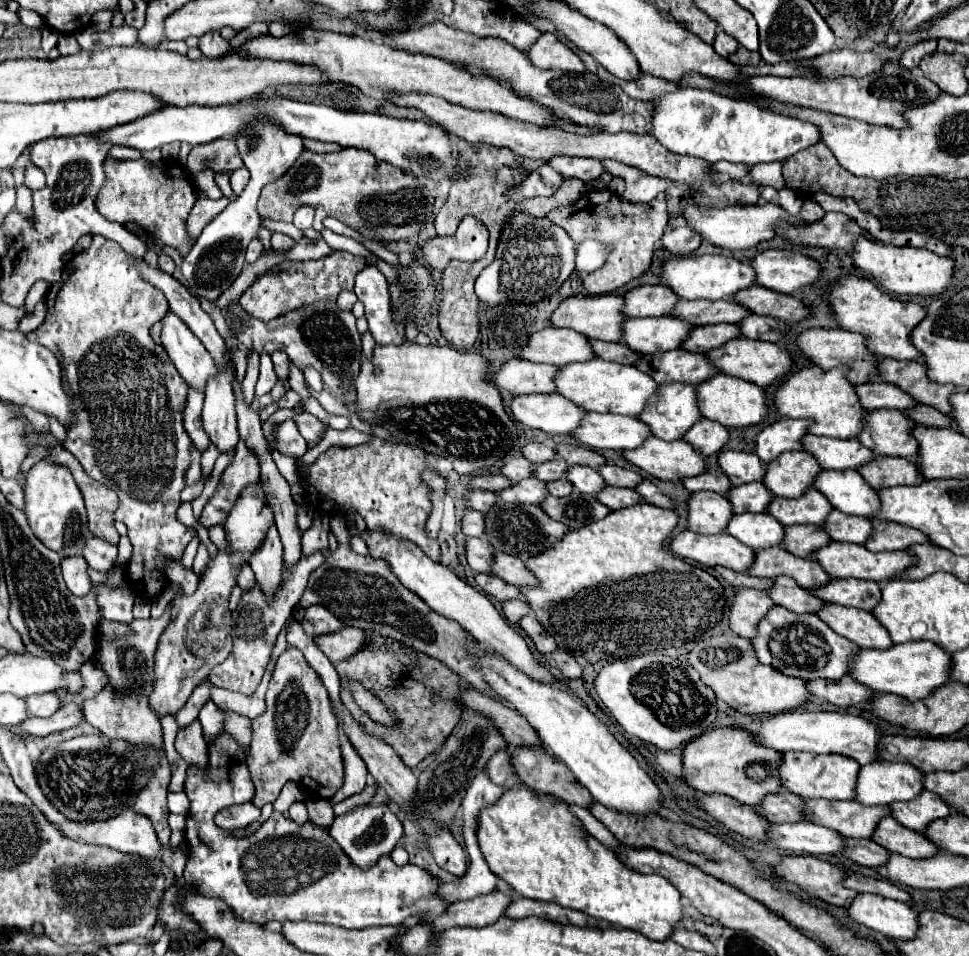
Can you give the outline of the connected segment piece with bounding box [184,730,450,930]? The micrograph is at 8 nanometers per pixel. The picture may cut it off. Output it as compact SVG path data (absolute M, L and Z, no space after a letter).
M226 730L220 732L216 738L212 738L208 742L208 764L204 768L198 768L198 766L188 766L186 770L186 796L190 800L190 810L186 814L186 832L184 832L184 840L188 842L188 862L186 862L186 868L184 868L184 880L188 886L196 888L198 892L202 892L204 896L220 896L226 900L226 904L236 912L236 916L240 918L246 918L246 920L256 920L256 924L268 924L272 920L308 920L308 922L324 922L324 924L336 924L336 926L342 926L342 928L348 928L348 930L362 930L362 928L370 928L370 926L400 926L406 918L420 918L420 920L426 920L426 922L434 922L438 916L442 916L446 910L448 910L448 902L438 894L438 888L440 888L440 880L436 876L432 876L428 870L420 868L420 866L414 866L414 864L404 864L404 866L398 866L398 864L392 864L392 858L390 856L380 856L378 862L370 868L358 868L346 854L344 850L340 848L340 844L330 836L328 828L324 826L316 826L314 822L306 820L304 824L298 824L290 818L284 818L280 812L274 812L256 832L244 836L244 838L236 838L232 830L222 830L220 826L214 824L214 816L226 808L226 806L232 806L232 804L242 804L246 800L252 800L252 794L255 793L254 782L252 782L252 776L250 776L250 770L248 770L248 762L246 762L246 756L248 756L250 748L244 748L238 744L238 740L228 734Z

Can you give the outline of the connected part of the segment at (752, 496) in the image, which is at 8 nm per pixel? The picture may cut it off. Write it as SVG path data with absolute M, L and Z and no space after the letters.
M750 482L744 486L734 486L728 492L728 498L732 500L734 512L766 512L768 504L772 502L772 492L764 488L762 482Z

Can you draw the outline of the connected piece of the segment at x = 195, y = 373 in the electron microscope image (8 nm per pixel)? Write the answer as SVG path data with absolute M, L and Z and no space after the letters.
M172 310L162 318L162 346L186 384L204 390L208 376L216 372L214 360L204 344L200 344L200 338L192 334L188 324L184 324Z

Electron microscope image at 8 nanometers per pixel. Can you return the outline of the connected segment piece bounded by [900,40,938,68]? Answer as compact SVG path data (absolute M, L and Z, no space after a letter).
M918 40L918 42L914 42L910 48L904 50L904 54L900 58L900 66L906 66L906 68L918 66L920 60L928 52L934 52L936 50L936 44L938 44L938 40Z

